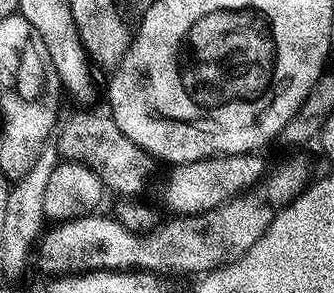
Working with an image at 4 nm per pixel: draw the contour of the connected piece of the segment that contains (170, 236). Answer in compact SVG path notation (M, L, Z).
M287 159L280 167L266 172L259 182L247 188L246 191L214 207L202 211L199 215L184 215L172 218L172 223L164 222L158 231L151 235L134 235L121 225L118 219L110 214L88 213L80 219L70 219L68 223L60 223L42 232L37 243L37 257L39 253L39 267L47 277L62 277L72 273L86 273L89 271L122 271L124 269L138 269L144 273L160 273L159 271L199 271L206 273L216 271L219 267L237 261L258 239L273 225L279 211L287 208L302 191L307 190L312 182L313 174L307 168L303 159Z

